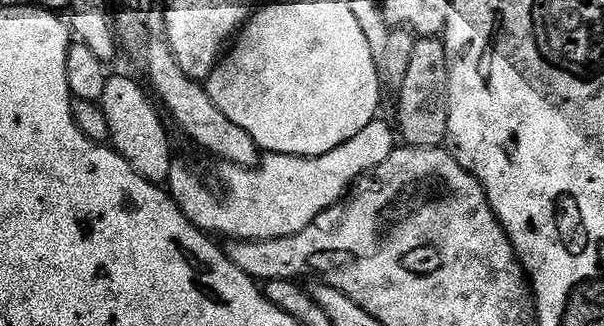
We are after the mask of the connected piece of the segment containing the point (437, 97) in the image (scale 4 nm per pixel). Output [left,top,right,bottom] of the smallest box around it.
[397,37,449,149]

